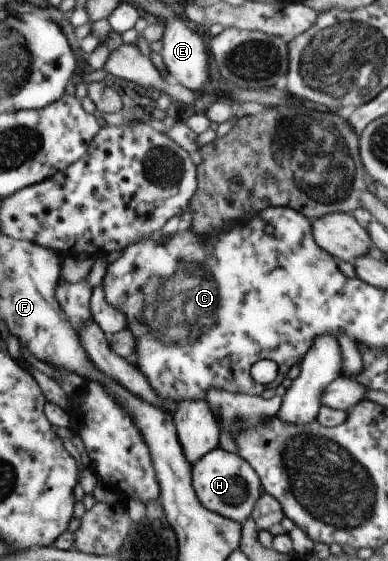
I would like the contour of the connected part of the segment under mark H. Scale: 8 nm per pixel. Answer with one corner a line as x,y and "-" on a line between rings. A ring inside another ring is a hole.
219,446
191,465
191,484
199,504
223,518
242,525
259,498
259,479
248,461
221,450

